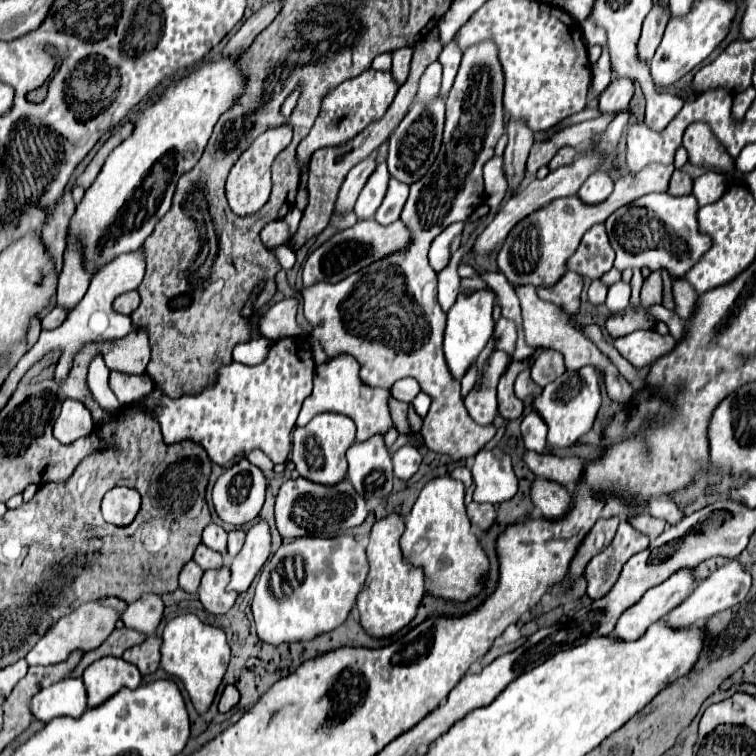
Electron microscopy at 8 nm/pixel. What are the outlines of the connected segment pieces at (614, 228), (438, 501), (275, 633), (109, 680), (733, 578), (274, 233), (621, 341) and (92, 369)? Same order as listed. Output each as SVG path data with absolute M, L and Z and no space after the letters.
M649 194L643 196L611 214L605 222L609 242L617 254L615 268L649 268L651 272L667 270L673 280L685 278L685 274L701 260L711 248L711 238L699 232L697 226L695 196L671 196L671 194Z
M451 476L435 478L425 484L413 510L405 518L401 552L405 562L421 568L425 576L425 594L445 602L467 602L477 598L481 584L489 574L489 560L471 530L465 504L465 486Z
M307 536L283 544L263 566L255 586L251 612L259 640L279 646L333 632L353 610L367 572L365 548L353 536Z
M101 658L85 670L83 682L87 690L87 706L97 708L121 688L135 690L141 684L141 674L121 658Z
M729 560L725 566L717 568L709 578L705 578L703 582L699 582L699 586L691 592L689 598L685 598L675 610L671 610L665 616L665 622L673 628L673 630L681 630L681 628L691 628L691 626L699 626L703 622L707 622L711 616L733 608L735 604L739 604L747 592L751 588L751 576L743 570L743 566L737 560Z
M284 220L268 223L260 232L263 244L271 249L283 244L289 237L289 228Z
M639 330L633 334L627 334L623 338L617 338L617 350L619 354L629 360L635 368L647 368L657 358L669 354L677 346L677 340L667 334L661 336L657 330Z
M95 356L91 361L87 373L87 385L99 404L105 406L109 412L119 412L121 404L115 398L113 390L109 388L109 368L105 366L101 356Z

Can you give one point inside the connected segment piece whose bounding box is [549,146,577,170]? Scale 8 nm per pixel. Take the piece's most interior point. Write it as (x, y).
(565, 156)

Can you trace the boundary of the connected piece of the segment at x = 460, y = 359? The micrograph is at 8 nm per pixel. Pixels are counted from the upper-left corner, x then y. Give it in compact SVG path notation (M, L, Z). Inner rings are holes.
M479 290L471 296L459 294L457 302L447 314L447 328L445 328L445 340L443 340L443 354L447 368L455 380L461 380L469 366L477 360L479 352L487 344L489 336L493 334L493 302L495 294L491 290Z

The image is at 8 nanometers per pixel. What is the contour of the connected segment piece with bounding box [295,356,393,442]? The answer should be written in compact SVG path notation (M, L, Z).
M339 356L331 358L327 364L319 364L315 370L315 386L311 396L303 402L303 408L299 412L299 418L295 426L305 426L313 416L321 412L335 412L349 416L357 426L357 440L365 442L377 434L387 434L387 430L393 426L391 414L389 414L389 398L391 392L383 388L373 388L363 382L359 382L359 364L351 356Z

